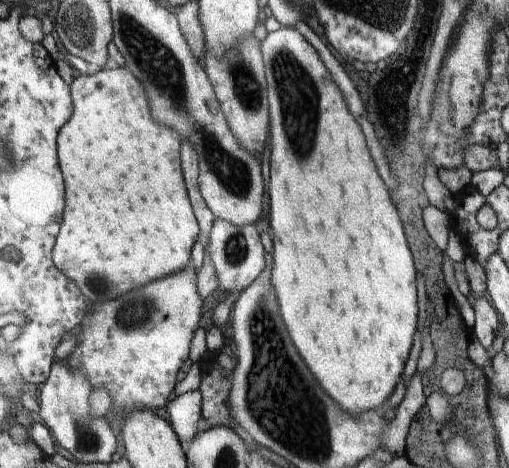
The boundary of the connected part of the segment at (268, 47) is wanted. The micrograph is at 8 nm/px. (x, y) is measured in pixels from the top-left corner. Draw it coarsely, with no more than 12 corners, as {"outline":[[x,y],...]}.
{"outline":[[261,43],[271,285],[321,389],[391,397],[413,261],[361,127]]}

